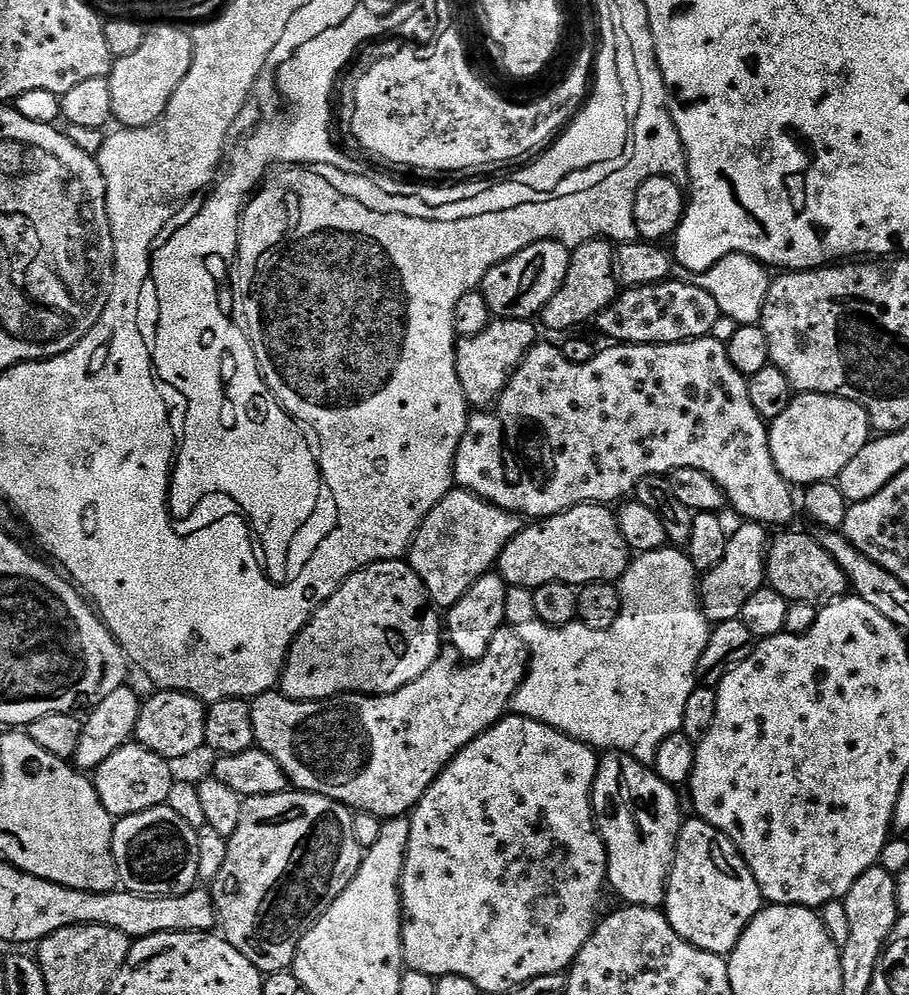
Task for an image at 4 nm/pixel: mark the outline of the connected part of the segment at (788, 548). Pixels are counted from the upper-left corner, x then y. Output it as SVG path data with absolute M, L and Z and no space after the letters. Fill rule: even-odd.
M784 530L781 536L771 537L768 545L767 587L778 590L778 594L782 594L782 598L789 602L810 602L817 606L849 595L848 579L846 574L842 574L842 566L838 566L838 562L834 562L834 558L822 550L815 535L788 531L792 530Z

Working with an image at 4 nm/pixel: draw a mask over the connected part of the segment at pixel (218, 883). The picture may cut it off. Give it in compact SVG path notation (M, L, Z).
M299 790L247 797L242 806L242 818L238 822L238 830L234 830L234 834L228 837L226 863L222 865L222 870L218 870L218 878L211 881L210 884L210 891L216 903L218 924L221 929L224 927L222 929L224 939L234 945L239 952L246 954L246 958L250 958L250 962L261 974L289 971L296 960L302 938L306 938L306 934L322 918L322 914L326 914L326 910L330 910L330 906L334 906L334 902L340 897L342 890L346 890L346 886L350 886L350 882L356 877L362 866L365 851L366 849L360 845L354 832L353 809L347 808L346 805L340 804L336 800L326 798L322 794Z

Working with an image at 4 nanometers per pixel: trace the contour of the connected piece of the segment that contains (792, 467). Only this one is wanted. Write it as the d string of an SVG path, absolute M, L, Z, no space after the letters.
M802 392L793 395L790 406L786 406L783 414L771 421L768 430L770 454L774 458L774 466L782 474L789 485L809 486L816 483L835 481L850 466L850 462L868 444L870 439L870 421L868 412L861 406L841 396L827 396L817 392Z

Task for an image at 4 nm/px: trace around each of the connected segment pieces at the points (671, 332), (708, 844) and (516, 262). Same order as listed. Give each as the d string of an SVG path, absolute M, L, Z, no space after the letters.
M677 278L663 280L661 284L624 288L616 301L596 315L594 327L616 344L680 344L684 340L700 340L715 333L716 323L722 317L718 302L706 294L699 283L683 284Z
M691 819L680 825L662 911L683 940L698 950L727 958L766 901L734 842L710 822Z
M557 240L534 242L490 269L478 290L486 298L486 306L490 306L493 317L501 320L532 320L543 313L550 298L554 298L562 282L566 282L571 257L567 244L559 244Z

